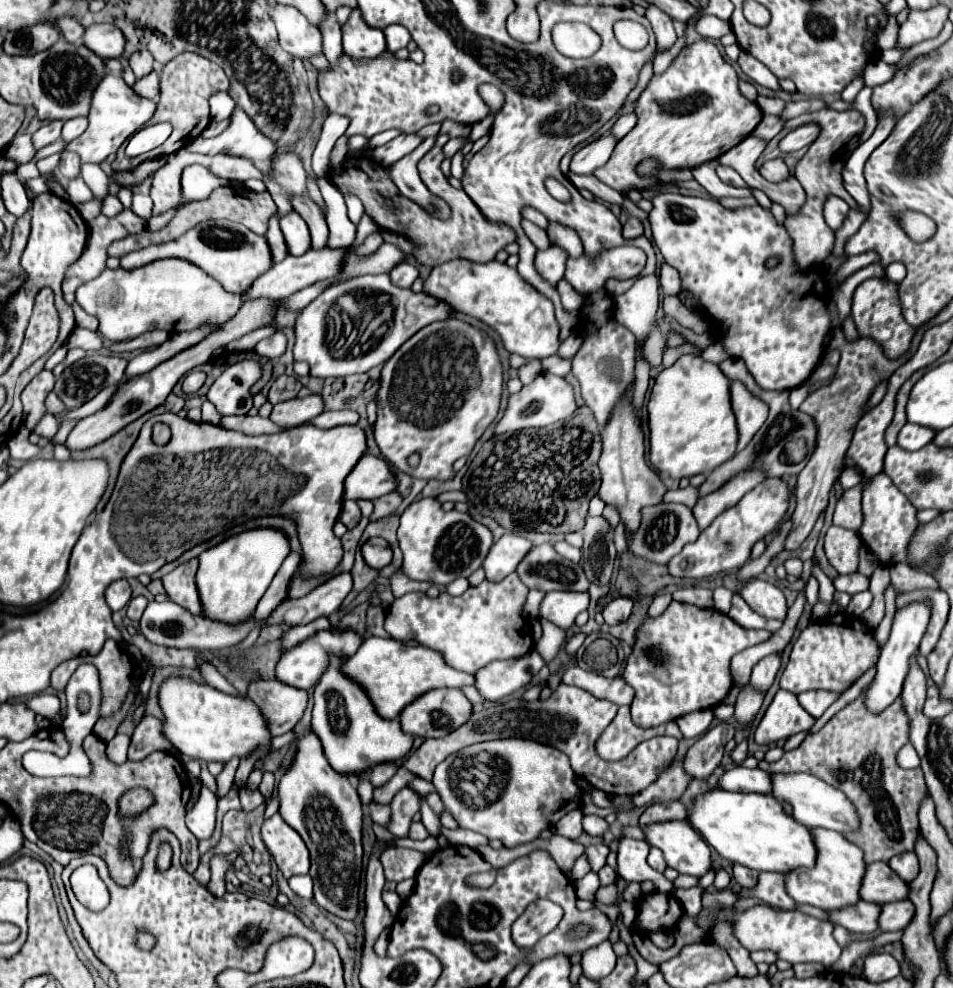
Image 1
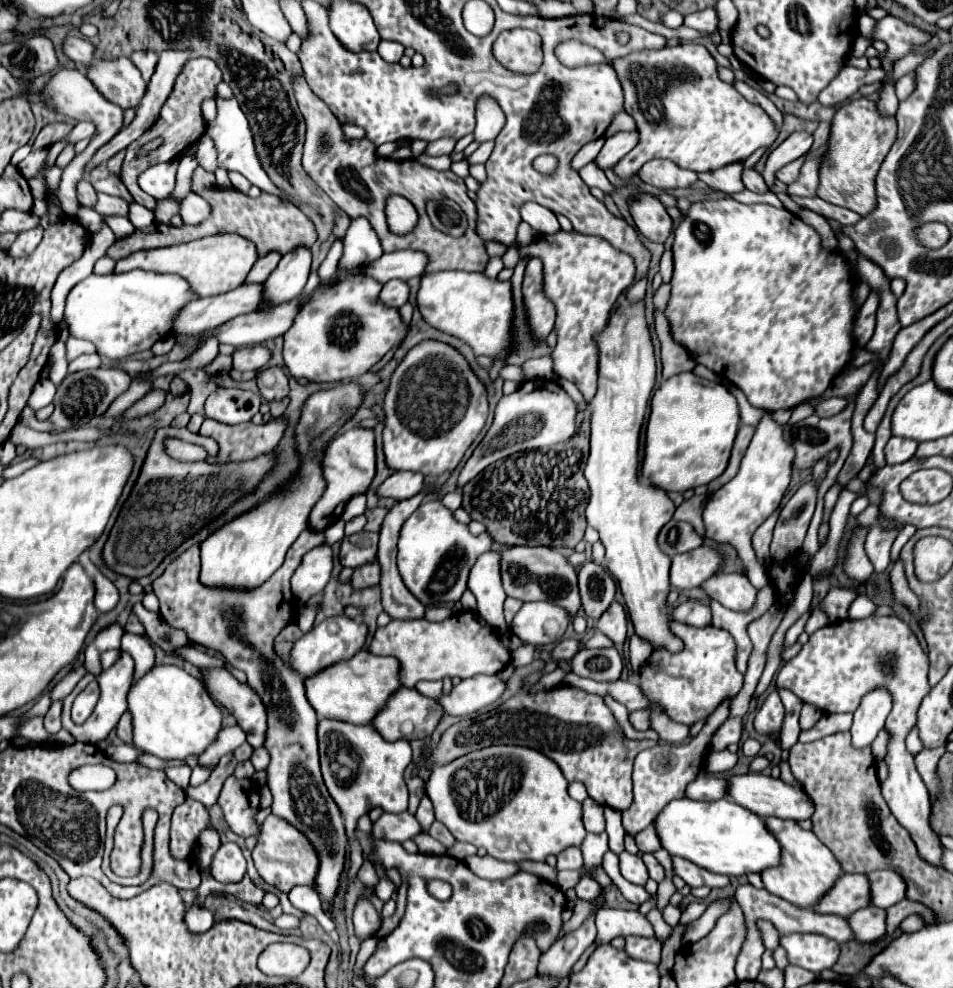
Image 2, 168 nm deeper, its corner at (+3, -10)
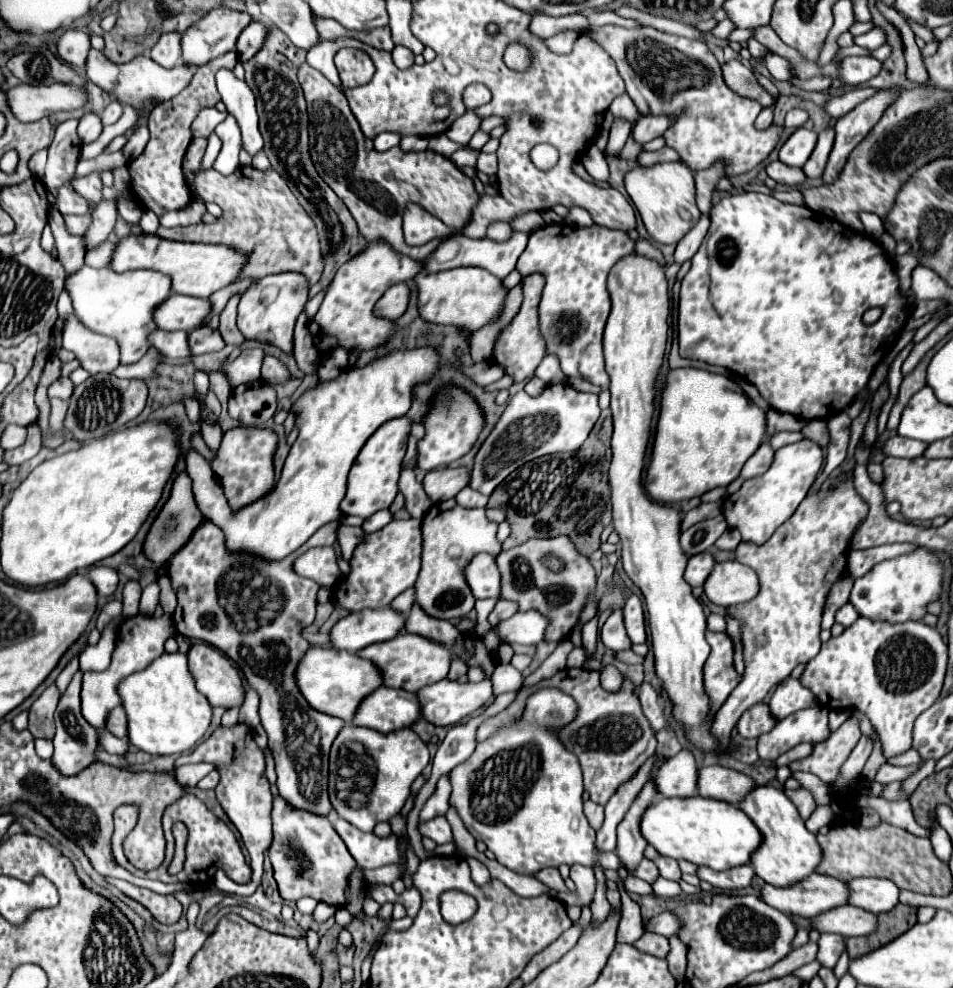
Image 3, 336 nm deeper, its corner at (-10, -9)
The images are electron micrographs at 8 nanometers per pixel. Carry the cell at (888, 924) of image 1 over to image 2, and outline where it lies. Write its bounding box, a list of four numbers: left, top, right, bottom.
[848,906,886,942]

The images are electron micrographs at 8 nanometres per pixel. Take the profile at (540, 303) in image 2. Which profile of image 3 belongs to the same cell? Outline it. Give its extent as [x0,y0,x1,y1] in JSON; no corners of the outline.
[491,273,545,383]

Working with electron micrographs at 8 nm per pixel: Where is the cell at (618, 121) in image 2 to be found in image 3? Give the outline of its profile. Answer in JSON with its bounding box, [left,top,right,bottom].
[609,93,639,123]

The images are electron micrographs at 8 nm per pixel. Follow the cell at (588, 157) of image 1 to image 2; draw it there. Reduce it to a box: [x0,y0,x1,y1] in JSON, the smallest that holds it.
[594,132,638,170]

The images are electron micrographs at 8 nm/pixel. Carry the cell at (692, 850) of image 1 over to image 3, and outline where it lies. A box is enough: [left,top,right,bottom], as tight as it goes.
[697,865,753,891]

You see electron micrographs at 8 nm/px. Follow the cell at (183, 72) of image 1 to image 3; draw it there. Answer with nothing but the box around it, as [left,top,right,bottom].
[129,53,237,215]

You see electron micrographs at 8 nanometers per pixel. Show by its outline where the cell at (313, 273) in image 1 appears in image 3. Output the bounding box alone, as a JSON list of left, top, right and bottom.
[153,295,209,331]

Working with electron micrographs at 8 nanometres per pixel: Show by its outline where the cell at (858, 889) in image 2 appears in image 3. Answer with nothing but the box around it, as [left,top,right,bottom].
[759,873,847,917]

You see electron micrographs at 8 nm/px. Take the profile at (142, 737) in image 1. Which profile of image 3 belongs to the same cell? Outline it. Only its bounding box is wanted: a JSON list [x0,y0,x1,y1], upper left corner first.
[105,707,127,737]

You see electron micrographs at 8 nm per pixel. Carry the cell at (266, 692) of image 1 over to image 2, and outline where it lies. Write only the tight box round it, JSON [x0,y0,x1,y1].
[202,670,268,748]

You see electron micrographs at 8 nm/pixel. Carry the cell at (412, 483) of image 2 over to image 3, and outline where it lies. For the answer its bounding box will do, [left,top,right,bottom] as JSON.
[423,467,471,503]

